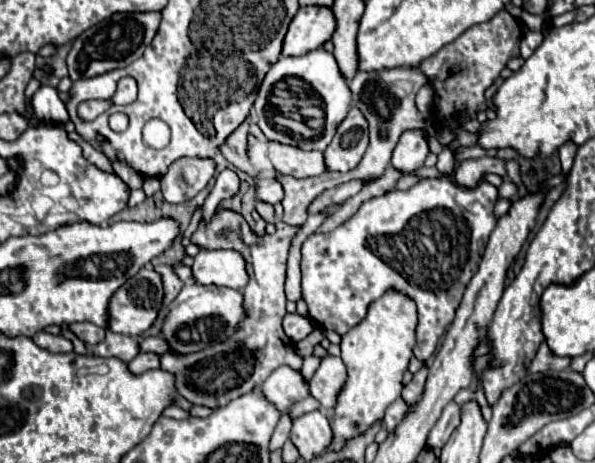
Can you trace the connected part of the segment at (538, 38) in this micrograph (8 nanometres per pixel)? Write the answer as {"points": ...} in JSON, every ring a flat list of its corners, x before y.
{"points":[[526,32,522,38,522,44,520,44,520,56,528,58,542,44,542,38,544,38,542,32]]}

